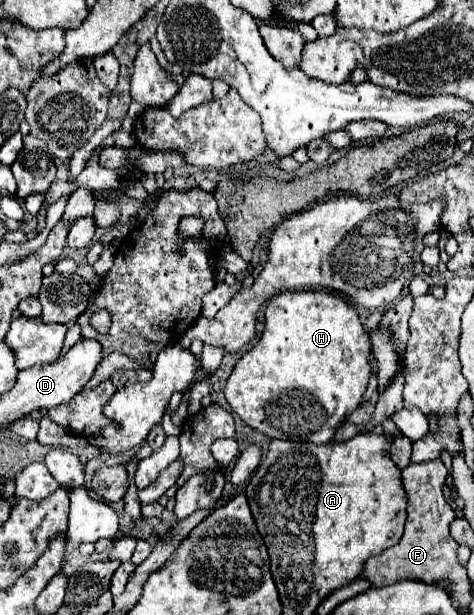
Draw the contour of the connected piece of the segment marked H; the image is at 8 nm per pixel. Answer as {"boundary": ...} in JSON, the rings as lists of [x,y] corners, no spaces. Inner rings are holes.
{"boundary":[[[286,291],[280,293],[276,297],[270,299],[268,307],[266,307],[266,325],[264,325],[264,333],[260,337],[260,341],[242,355],[242,359],[236,363],[232,375],[226,381],[224,387],[224,395],[226,401],[230,403],[230,407],[234,409],[234,413],[250,427],[258,429],[260,433],[272,437],[272,439],[286,439],[286,441],[308,441],[308,443],[330,443],[336,429],[346,421],[346,417],[362,403],[368,379],[370,379],[370,335],[364,329],[364,325],[360,323],[360,317],[356,313],[356,309],[342,297],[332,295],[328,291]]]}

